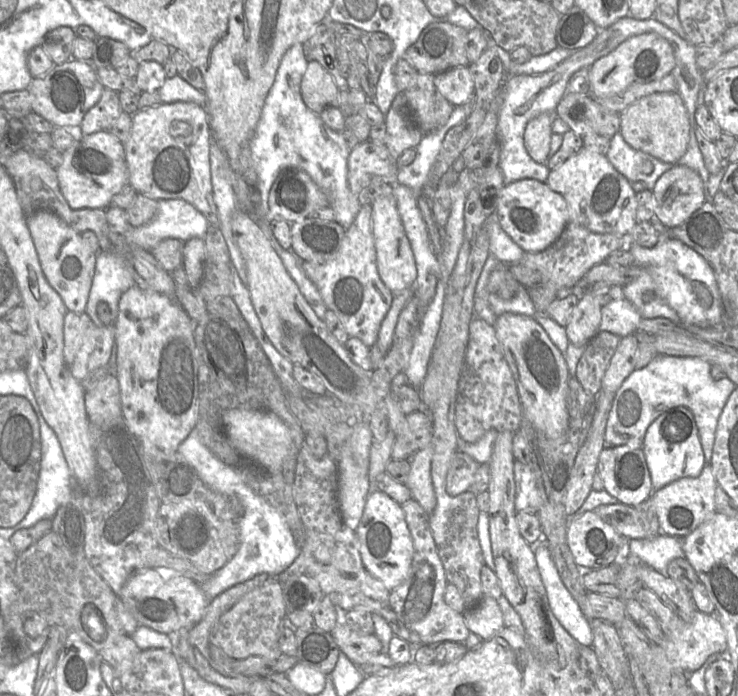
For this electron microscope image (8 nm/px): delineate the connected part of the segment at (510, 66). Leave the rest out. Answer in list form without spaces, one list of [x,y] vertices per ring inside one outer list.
[[[489,35],[487,47],[493,49],[497,53],[498,57],[502,61],[506,76],[519,74],[534,75],[544,73],[554,68],[566,59],[572,52],[568,49],[557,46],[554,50],[547,54],[531,56],[526,62],[518,64],[512,62],[509,52],[499,47]]]

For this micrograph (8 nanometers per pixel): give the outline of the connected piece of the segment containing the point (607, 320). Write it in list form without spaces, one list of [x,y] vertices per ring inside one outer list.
[[[626,298],[612,299],[602,306],[599,332],[609,332],[620,337],[643,332],[638,328],[641,316]]]

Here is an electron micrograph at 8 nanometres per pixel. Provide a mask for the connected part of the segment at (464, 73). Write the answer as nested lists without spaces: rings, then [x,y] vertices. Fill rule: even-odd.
[[[458,66],[434,75],[436,92],[454,107],[463,106],[475,94],[474,81],[468,67]]]

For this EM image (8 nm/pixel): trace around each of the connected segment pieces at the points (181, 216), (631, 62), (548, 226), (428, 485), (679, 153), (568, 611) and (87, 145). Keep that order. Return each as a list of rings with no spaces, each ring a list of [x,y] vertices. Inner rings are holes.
[[[182,199],[158,201],[156,217],[148,224],[130,228],[123,236],[130,246],[151,251],[165,239],[185,242],[203,238],[210,227],[207,219]]]
[[[655,33],[634,35],[591,64],[588,68],[589,93],[605,98],[619,96],[633,84],[661,79],[669,74],[673,67],[673,49],[666,39]]]
[[[522,179],[505,184],[499,192],[495,214],[501,229],[524,253],[537,253],[549,248],[569,223],[565,199],[545,182]]]
[[[428,444],[417,450],[410,458],[410,470],[405,485],[417,501],[430,514],[436,506],[436,496],[431,480],[433,446]]]
[[[656,92],[639,98],[619,113],[619,133],[632,148],[663,162],[672,163],[684,155],[689,141],[689,121],[679,94]]]
[[[546,543],[534,548],[534,555],[549,606],[563,628],[581,645],[592,647],[593,632],[589,620],[564,585]]]
[[[106,130],[90,135],[76,135],[75,141],[62,152],[62,163],[56,169],[56,173],[61,193],[73,209],[106,209],[113,196],[129,185],[124,144]]]

